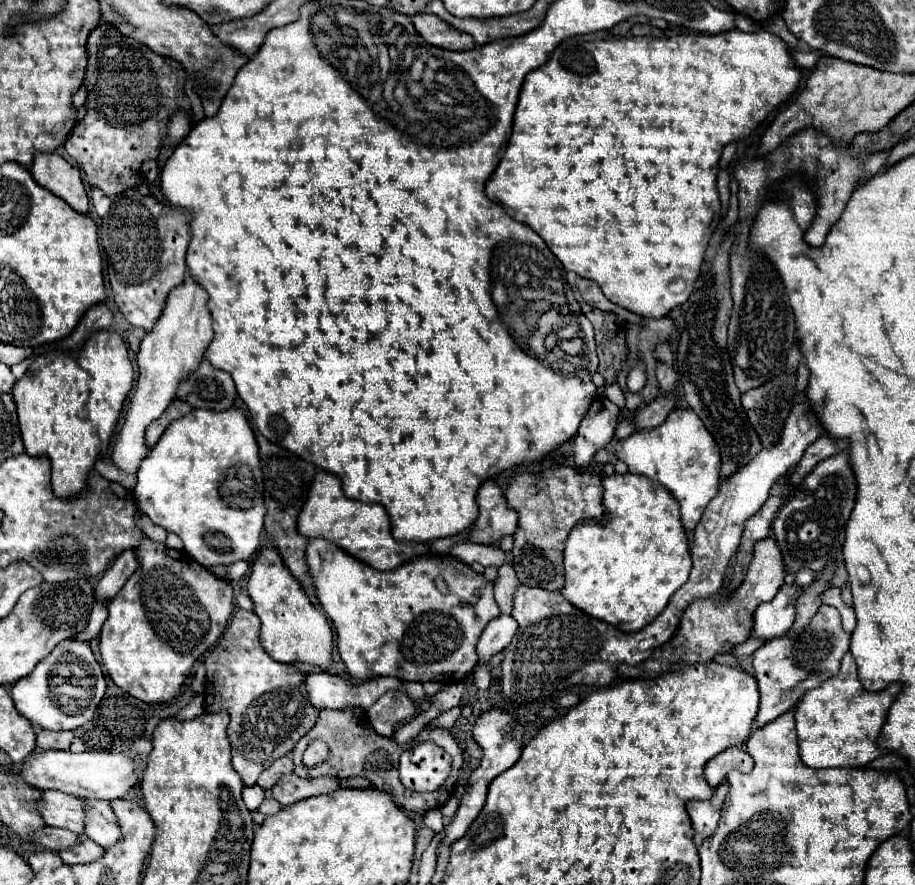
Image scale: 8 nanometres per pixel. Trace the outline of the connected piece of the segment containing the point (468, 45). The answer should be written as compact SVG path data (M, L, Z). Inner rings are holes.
M428 13L414 15L412 23L416 31L422 35L422 39L430 45L450 49L450 51L468 51L476 45L468 33L454 29L452 25L448 25L436 15L428 15Z

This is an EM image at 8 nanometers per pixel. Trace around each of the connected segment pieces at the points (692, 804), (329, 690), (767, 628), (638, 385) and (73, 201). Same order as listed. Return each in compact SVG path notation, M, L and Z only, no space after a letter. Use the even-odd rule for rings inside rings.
M722 783L710 801L688 801L686 803L686 811L690 815L692 821L692 829L694 829L694 845L700 847L702 841L706 837L710 837L714 833L714 829L718 827L718 819L720 819L720 811L724 805L728 793L728 783Z
M304 667L304 683L308 687L310 705L316 709L342 709L346 705L368 709L382 693L388 689L398 689L403 681L394 677L378 677L376 681L364 681L360 685L354 685L346 681L344 677L332 675L322 669L310 669Z
M784 583L770 603L762 603L756 609L752 635L762 637L764 641L778 637L778 635L786 635L796 617L794 603L796 603L798 595L800 595L800 591L798 591L796 583Z
M636 365L630 375L628 375L628 389L636 391L642 389L642 383L646 383L646 373L644 373L644 365Z
M36 153L30 171L38 185L64 199L74 211L82 215L90 213L90 201L76 165L58 153Z

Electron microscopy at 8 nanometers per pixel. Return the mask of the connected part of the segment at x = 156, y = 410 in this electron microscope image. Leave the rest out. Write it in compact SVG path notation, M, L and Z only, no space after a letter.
M186 273L184 283L170 291L164 311L156 321L154 329L144 335L140 343L140 353L136 357L140 367L140 377L130 401L130 409L126 413L126 423L120 429L118 439L114 443L114 451L112 451L112 463L116 467L136 473L142 459L150 453L150 449L144 443L146 427L166 411L166 407L174 399L178 383L188 373L192 373L204 359L204 351L210 345L214 335L210 309L206 303L208 303L208 293L196 283L192 275Z

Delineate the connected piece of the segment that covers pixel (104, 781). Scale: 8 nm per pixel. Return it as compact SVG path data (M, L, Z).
M36 749L22 765L20 775L26 779L28 785L34 785L40 791L56 789L62 793L70 793L76 797L88 799L102 799L112 801L114 797L124 797L140 779L140 771L144 769L142 759L132 759L124 753L106 753L106 751L84 751L72 753L70 751L40 751Z

